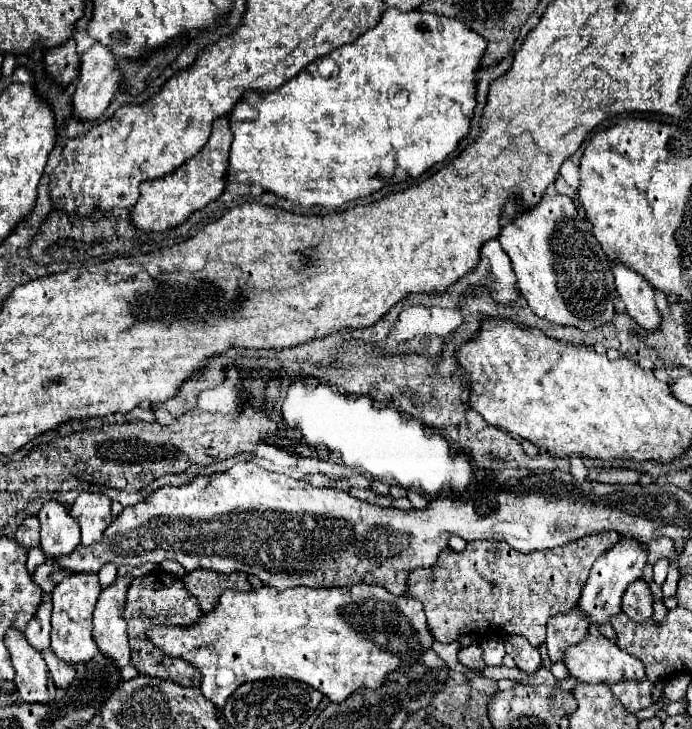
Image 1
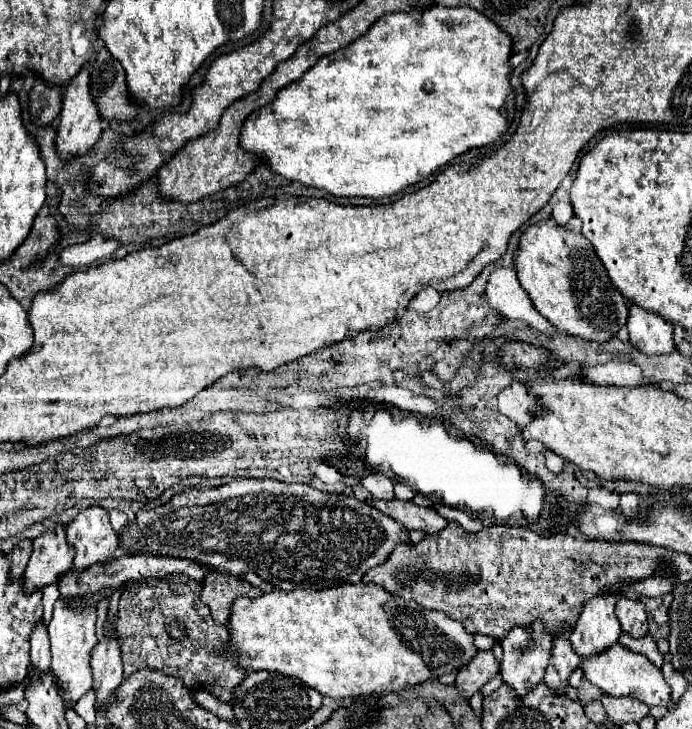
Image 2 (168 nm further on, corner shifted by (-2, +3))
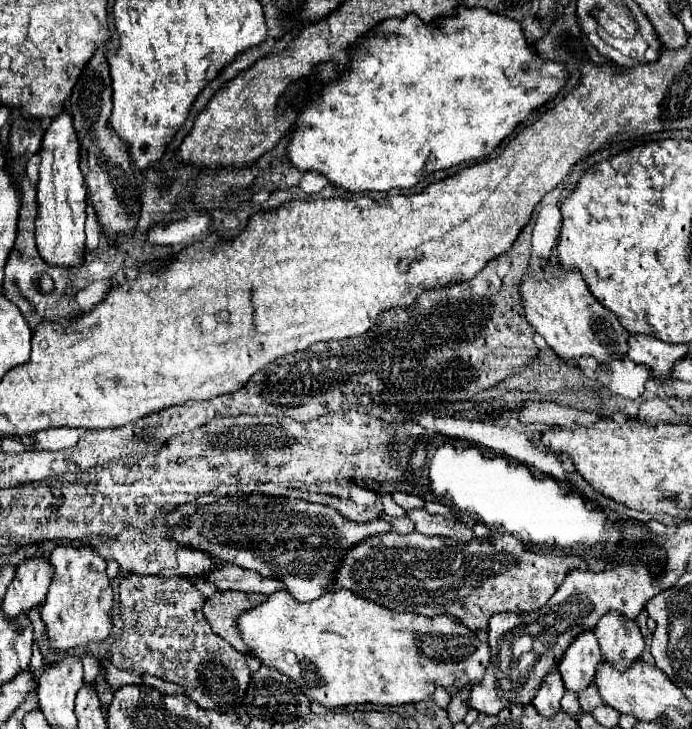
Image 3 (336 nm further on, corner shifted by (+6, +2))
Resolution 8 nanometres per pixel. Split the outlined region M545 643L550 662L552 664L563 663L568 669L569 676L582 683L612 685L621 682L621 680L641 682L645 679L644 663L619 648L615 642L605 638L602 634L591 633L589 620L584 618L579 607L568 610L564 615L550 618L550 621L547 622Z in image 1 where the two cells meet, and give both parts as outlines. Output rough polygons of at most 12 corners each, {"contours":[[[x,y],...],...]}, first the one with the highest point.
{"contours":[[[579,607],[547,622],[548,658],[563,663],[568,648],[590,633]],[[600,633],[568,648],[569,676],[586,684],[641,682],[644,663]]]}

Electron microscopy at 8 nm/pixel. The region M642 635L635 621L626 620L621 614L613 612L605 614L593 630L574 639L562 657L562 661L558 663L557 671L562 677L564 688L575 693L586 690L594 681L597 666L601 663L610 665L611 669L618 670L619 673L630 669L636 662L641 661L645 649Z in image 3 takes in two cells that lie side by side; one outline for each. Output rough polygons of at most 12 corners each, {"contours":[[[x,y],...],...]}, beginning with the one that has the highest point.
{"contours":[[[611,612],[593,631],[603,664],[623,673],[641,661],[635,621]],[[593,630],[567,648],[557,671],[580,693],[603,663]]]}

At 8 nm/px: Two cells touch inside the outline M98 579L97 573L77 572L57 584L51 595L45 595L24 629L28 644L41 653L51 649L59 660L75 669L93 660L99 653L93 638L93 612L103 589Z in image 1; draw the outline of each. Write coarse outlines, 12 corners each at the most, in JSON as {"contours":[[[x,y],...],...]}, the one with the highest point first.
{"contours":[[[77,572],[51,594],[51,651],[75,669],[99,653],[97,573]],[[45,595],[23,636],[43,653],[51,649],[53,599]]]}

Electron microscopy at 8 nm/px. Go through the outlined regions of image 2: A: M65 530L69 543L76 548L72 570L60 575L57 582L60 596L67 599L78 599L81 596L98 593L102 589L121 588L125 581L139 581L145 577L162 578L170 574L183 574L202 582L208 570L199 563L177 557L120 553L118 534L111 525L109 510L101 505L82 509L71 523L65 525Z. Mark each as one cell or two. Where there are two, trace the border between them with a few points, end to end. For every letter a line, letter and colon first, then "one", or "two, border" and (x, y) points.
A: two, border (120, 553), (109, 560), (93, 562), (86, 568), (73, 568)

